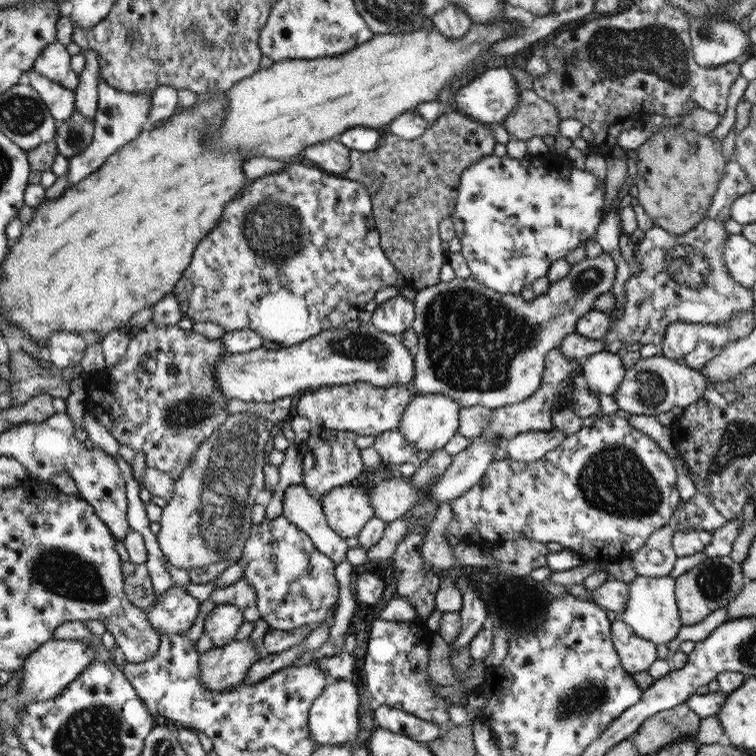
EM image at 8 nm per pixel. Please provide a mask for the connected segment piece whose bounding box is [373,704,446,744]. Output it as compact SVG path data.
M377 704L373 708L373 713L378 719L380 728L406 736L422 744L436 741L446 732L446 729L443 731L438 723L427 722L398 708Z

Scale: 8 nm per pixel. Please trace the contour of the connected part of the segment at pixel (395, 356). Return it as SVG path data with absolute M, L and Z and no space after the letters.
M360 324L359 328L322 331L311 339L289 347L268 349L263 346L243 353L221 356L213 368L213 378L228 399L246 402L272 402L293 396L306 388L340 386L370 382L378 388L411 385L415 358L400 337Z

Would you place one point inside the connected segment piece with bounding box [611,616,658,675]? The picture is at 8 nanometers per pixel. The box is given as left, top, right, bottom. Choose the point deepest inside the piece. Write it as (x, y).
(636, 654)

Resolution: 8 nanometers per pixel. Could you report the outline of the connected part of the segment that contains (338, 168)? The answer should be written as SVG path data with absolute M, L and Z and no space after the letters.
M333 139L306 147L299 159L310 162L326 172L341 174L351 167L351 149Z

